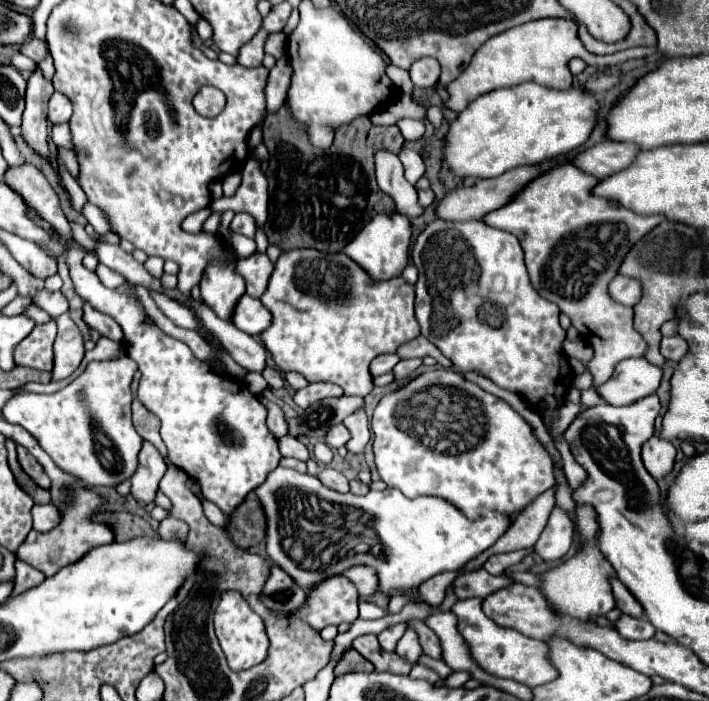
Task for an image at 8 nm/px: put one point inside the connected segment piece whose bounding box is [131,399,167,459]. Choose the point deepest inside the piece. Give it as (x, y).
(146, 423)

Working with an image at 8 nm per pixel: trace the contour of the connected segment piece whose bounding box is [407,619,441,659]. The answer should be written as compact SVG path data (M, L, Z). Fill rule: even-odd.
M411 619L407 621L407 627L413 629L419 635L419 643L423 647L423 653L433 657L433 659L441 659L441 645L439 645L439 637L419 619Z

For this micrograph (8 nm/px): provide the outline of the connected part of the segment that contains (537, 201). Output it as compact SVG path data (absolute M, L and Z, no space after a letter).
M559 165L543 173L535 181L531 181L509 205L497 209L495 213L489 213L483 221L495 229L513 233L521 241L531 283L535 285L541 297L553 301L561 309L561 313L565 313L571 319L573 327L585 337L587 345L593 347L595 355L589 361L589 373L593 375L593 383L601 385L611 377L615 363L627 357L643 357L647 349L643 337L633 329L631 323L633 311L629 307L615 303L607 293L607 285L617 275L617 267L621 265L627 251L645 233L649 233L655 225L659 225L659 221L663 221L665 217L663 215L643 217L615 201L593 195L591 191L597 183L599 183L597 177L585 177L585 173L581 169L575 169L575 165Z

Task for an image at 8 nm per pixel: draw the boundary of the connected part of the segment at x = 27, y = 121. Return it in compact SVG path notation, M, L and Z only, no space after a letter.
M35 67L27 81L27 105L23 113L23 137L43 157L49 157L47 149L47 101L53 95L53 85L43 77L41 69Z

